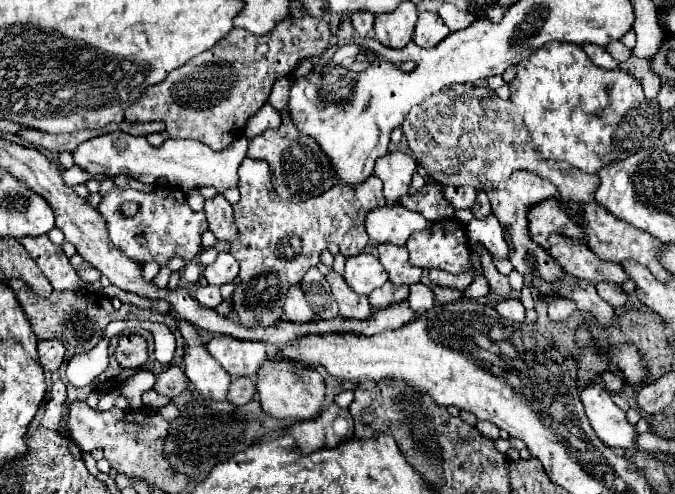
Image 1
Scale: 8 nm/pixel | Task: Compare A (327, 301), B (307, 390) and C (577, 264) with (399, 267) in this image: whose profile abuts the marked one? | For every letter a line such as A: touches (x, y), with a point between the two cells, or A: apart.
A: apart
B: apart
C: apart

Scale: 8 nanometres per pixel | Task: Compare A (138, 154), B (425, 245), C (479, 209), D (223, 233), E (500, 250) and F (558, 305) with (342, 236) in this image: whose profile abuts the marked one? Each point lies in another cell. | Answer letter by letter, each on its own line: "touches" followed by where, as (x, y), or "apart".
A: touches (238, 172)
B: apart
C: apart
D: touches (235, 224)
E: apart
F: apart

